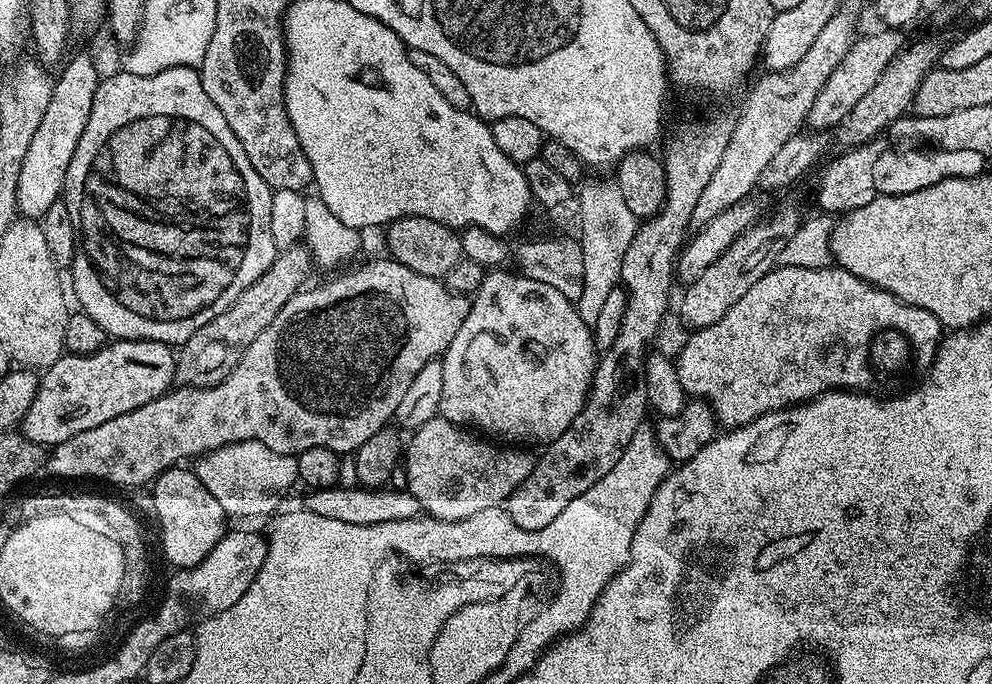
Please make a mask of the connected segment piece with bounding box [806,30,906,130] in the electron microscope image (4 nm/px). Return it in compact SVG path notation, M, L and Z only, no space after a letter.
M879 31L857 38L850 46L850 50L846 52L846 58L842 58L842 62L838 62L838 66L834 66L834 74L830 74L830 78L826 78L823 90L814 98L814 104L810 107L806 121L809 129L835 129L836 125L846 118L846 114L850 114L850 110L854 110L856 103L874 87L874 82L878 82L878 78L882 78L886 66L890 66L890 62L896 59L900 49L905 47L906 39L904 40L905 33L903 31Z

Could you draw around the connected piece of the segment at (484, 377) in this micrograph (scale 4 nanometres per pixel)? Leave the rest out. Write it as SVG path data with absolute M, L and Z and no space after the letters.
M492 270L485 275L482 286L471 297L466 322L462 322L462 330L454 334L454 342L450 342L442 353L444 369L442 370L442 402L439 415L451 424L459 424L485 437L499 438L504 442L524 442L520 440L551 442L567 430L570 422L574 422L574 418L578 418L578 414L584 409L584 403L588 400L588 392L592 388L592 376L596 372L598 359L598 351L593 344L593 329L579 317L575 303L567 300L562 294L558 294L554 286L546 286L546 282L534 282L534 278L526 278L512 270L502 271L504 270Z

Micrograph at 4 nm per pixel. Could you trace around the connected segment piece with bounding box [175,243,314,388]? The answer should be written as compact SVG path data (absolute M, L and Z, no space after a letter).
M303 243L283 249L274 258L266 274L258 278L258 282L246 286L246 290L238 294L238 298L229 308L210 318L210 322L206 322L202 330L190 334L176 358L175 383L190 388L213 388L222 383L226 374L230 374L230 370L238 366L250 342L254 342L254 338L258 338L258 334L262 334L262 330L270 326L274 318L278 318L278 310L282 310L282 306L286 306L286 302L290 302L290 298L309 283L308 275L311 272L314 272L312 256Z

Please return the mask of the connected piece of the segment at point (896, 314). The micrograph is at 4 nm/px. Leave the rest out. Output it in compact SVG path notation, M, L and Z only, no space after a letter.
M776 266L771 272L759 278L754 286L750 287L745 295L734 306L726 310L726 314L719 318L714 325L695 329L692 337L680 348L680 353L674 356L678 378L689 397L707 400L712 407L717 421L725 429L731 430L741 428L754 418L758 418L767 412L777 412L779 408L790 408L794 404L803 404L805 400L813 400L815 396L821 396L823 392L834 392L847 390L849 392L867 392L869 394L877 391L880 384L880 376L900 376L903 372L927 373L932 367L936 350L940 347L942 339L942 325L930 310L922 310L918 306L910 306L902 302L894 294L890 294L877 288L874 284L867 284L862 278L850 274L845 268L829 266L820 269L802 269L799 266Z

